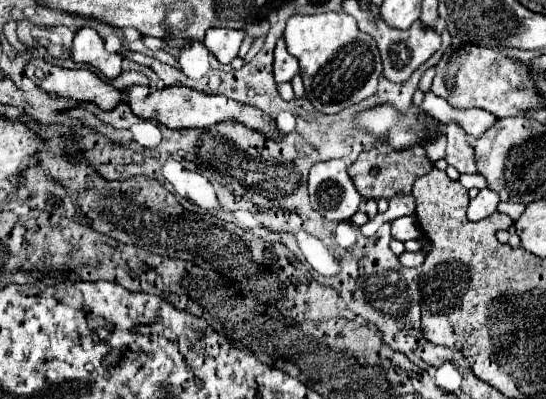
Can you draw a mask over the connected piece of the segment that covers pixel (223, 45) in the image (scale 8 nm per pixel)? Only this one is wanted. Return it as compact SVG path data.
M209 29L203 43L205 47L217 57L219 63L231 63L241 47L241 41L245 37L245 31L239 29Z

